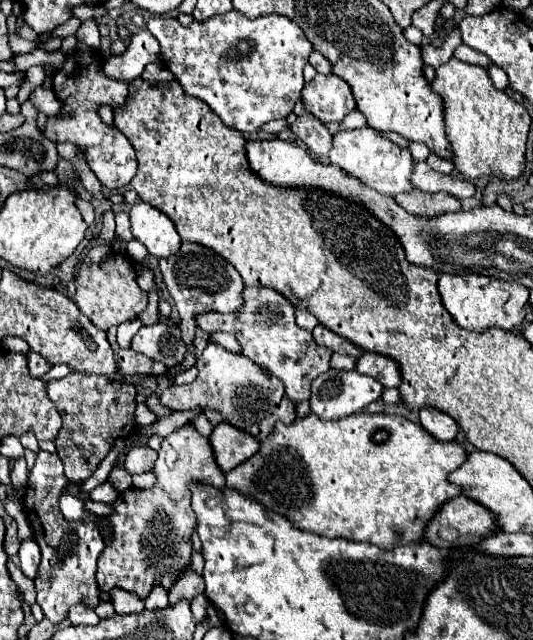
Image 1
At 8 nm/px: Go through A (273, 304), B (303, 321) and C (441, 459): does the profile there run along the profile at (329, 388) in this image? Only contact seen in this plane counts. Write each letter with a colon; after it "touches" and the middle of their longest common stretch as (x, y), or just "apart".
A: touches (313, 382)
B: apart
C: touches (335, 419)

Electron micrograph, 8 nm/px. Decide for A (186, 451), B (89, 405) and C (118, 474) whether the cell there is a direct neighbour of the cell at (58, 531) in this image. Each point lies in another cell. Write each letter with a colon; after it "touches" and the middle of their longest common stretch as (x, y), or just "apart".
A: touches (96, 567)
B: touches (63, 469)
C: apart

